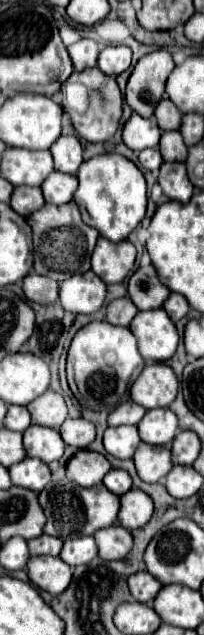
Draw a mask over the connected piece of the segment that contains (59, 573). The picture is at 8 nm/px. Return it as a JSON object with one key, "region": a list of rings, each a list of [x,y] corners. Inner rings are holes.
{"region":[[[30,558],[26,570],[30,582],[50,594],[64,592],[72,578],[70,566],[64,564],[60,558]]]}

